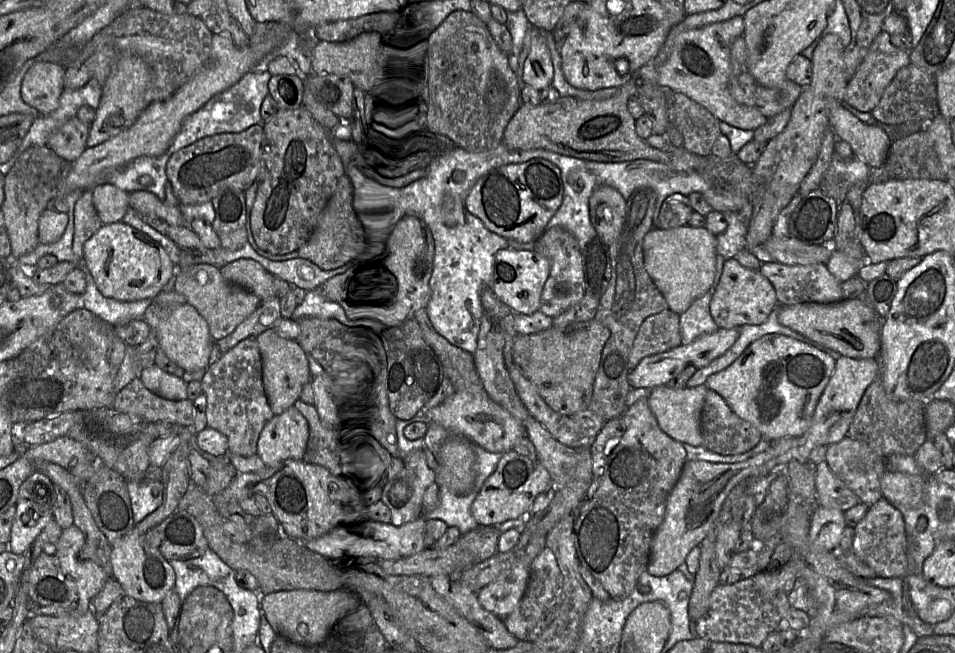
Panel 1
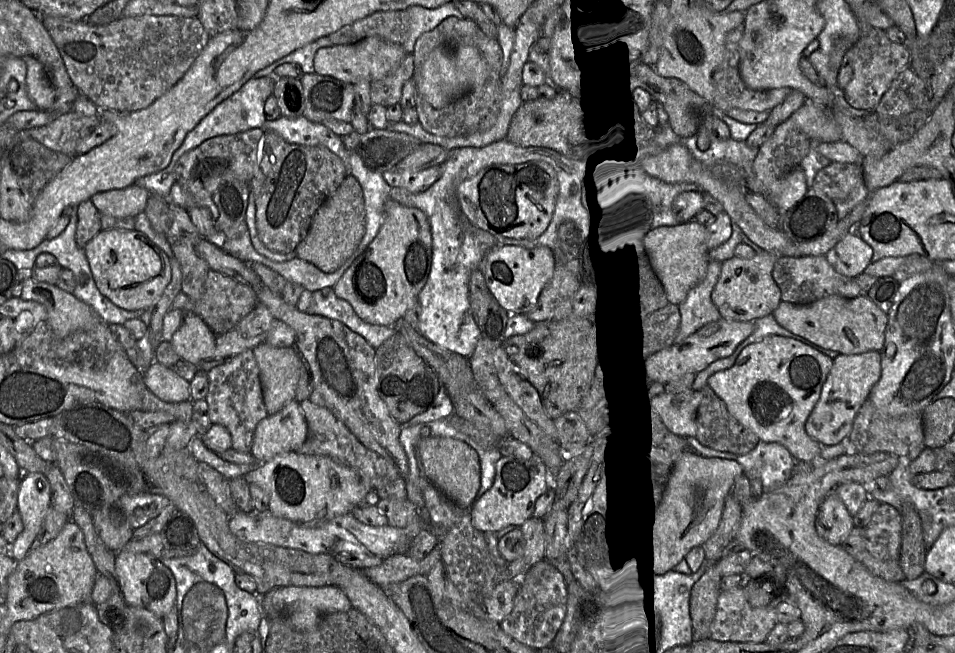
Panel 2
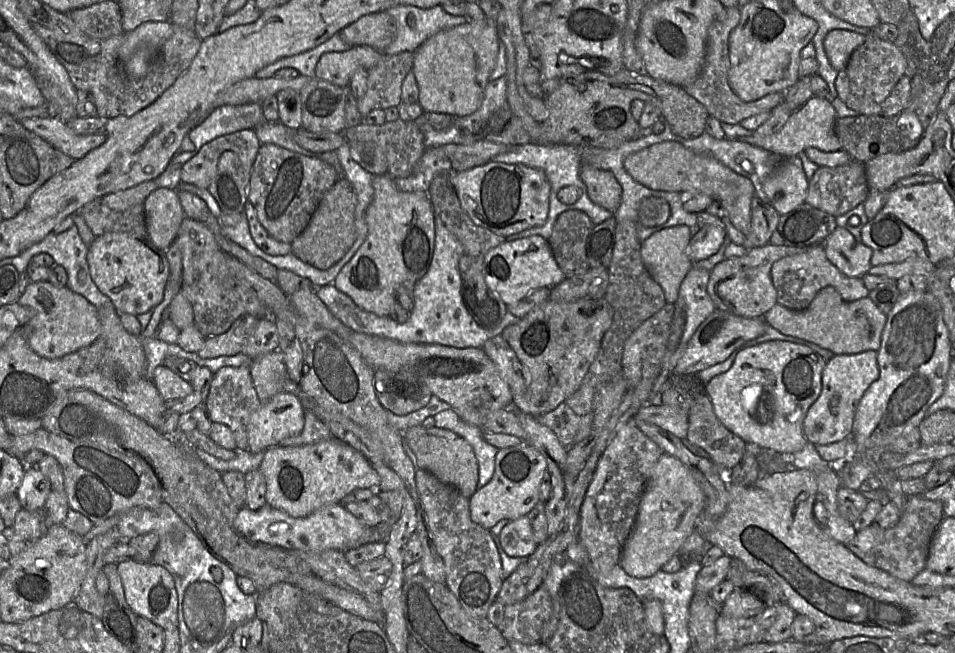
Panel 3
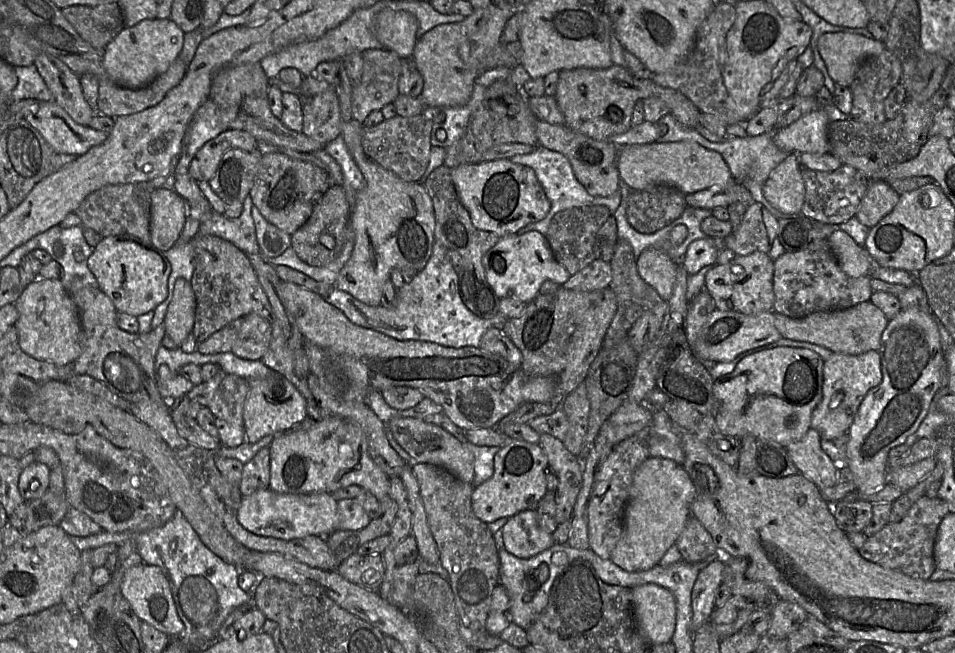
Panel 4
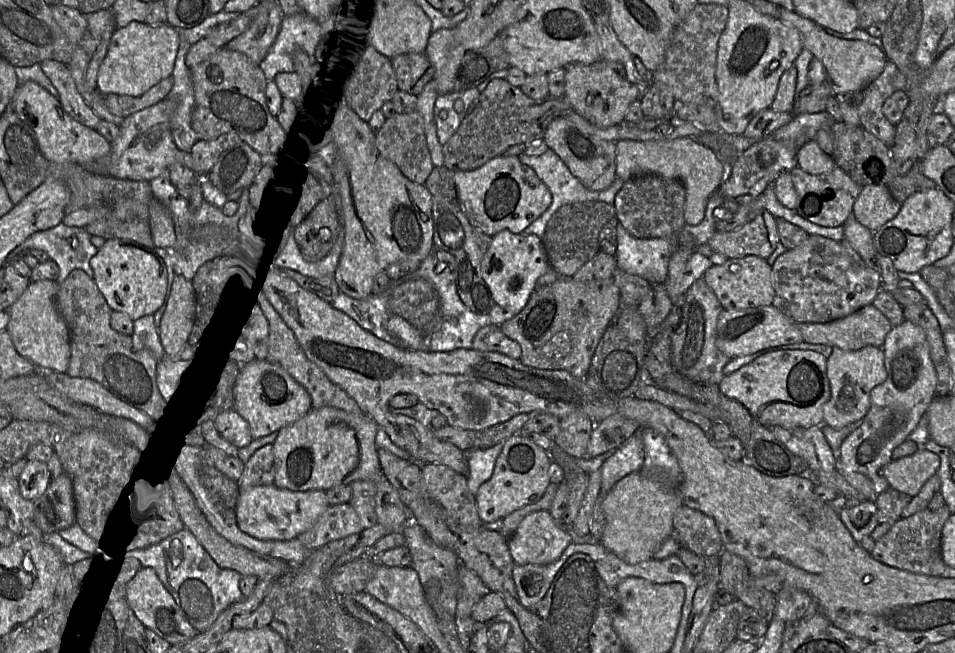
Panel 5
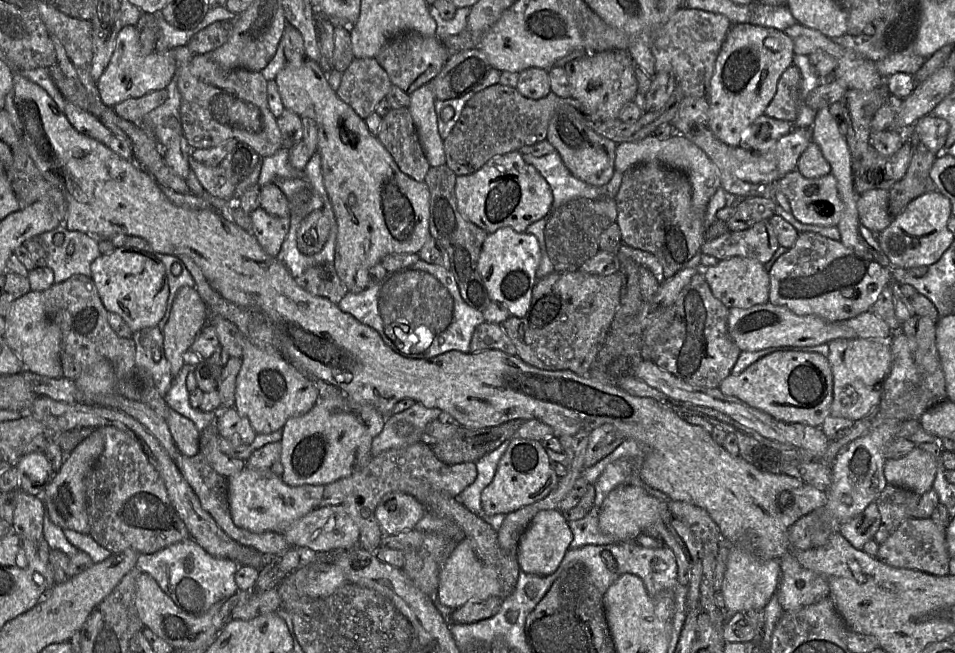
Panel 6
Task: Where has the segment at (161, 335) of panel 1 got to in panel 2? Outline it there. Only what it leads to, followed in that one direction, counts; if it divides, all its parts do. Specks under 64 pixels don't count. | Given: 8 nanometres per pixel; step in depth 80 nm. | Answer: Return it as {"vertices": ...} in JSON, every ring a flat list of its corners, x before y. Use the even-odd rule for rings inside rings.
{"vertices":[[194,312,184,314,180,327,170,340,175,352,194,365,203,360,212,360,215,342,214,333]]}

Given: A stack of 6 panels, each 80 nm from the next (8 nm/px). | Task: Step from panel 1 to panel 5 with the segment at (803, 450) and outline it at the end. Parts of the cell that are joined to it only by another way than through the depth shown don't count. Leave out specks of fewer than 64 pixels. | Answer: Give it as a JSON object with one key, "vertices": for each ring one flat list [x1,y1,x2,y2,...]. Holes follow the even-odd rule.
{"vertices":[[865,346,858,350,844,350,832,347,827,358,827,377,831,397,823,408,823,424,834,429,859,423,870,408,870,393,882,384,887,377,882,347]]}

